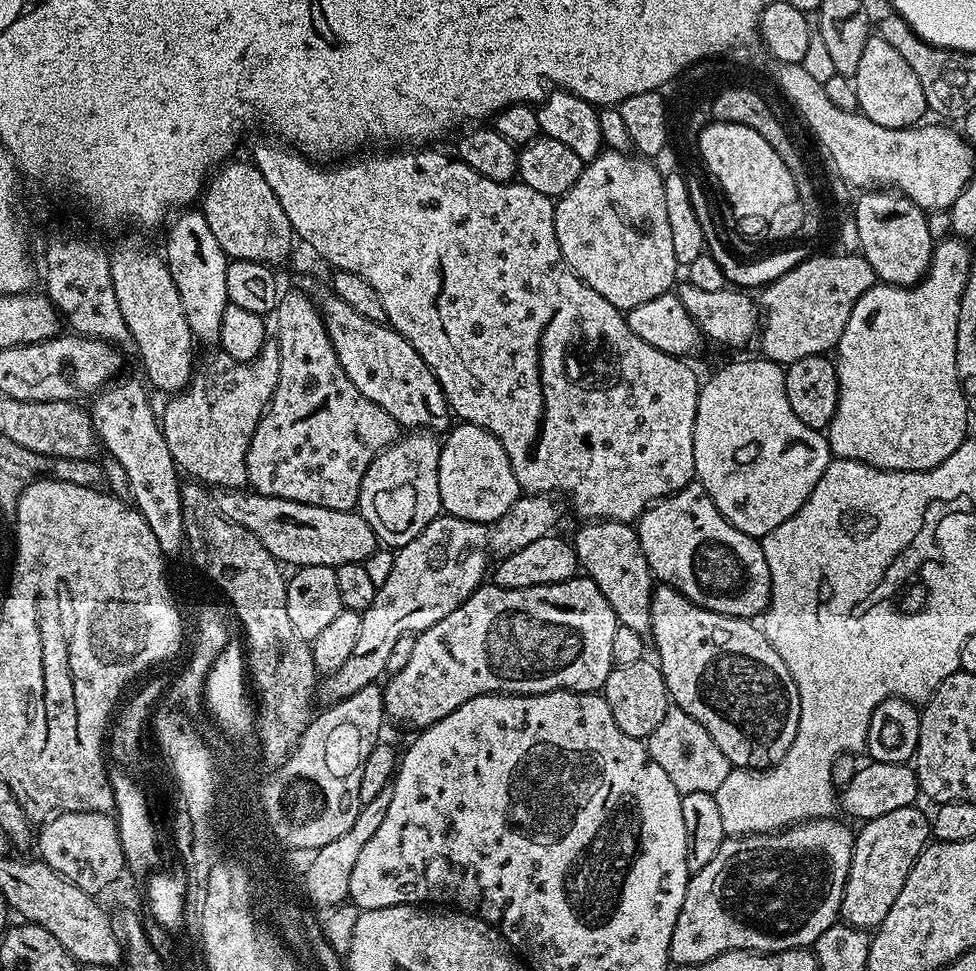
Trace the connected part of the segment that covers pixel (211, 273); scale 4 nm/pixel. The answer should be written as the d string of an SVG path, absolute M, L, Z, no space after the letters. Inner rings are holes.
M184 210L177 216L180 217L172 225L167 225L168 241L164 244L162 255L170 270L170 278L174 278L174 286L178 286L182 314L186 314L193 337L199 343L201 340L204 344L215 345L220 339L222 314L228 305L226 270L229 259L224 255L222 246L218 246L218 238L214 238L210 226L206 226L203 211Z

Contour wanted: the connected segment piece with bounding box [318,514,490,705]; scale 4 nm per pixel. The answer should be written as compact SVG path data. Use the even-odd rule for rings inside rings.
M441 514L430 522L430 526L426 526L426 530L422 530L422 534L418 534L418 538L414 538L414 542L399 548L394 555L394 570L390 570L390 578L382 582L374 594L374 602L370 602L362 614L362 634L358 634L354 654L350 654L338 670L327 673L319 681L318 696L324 699L325 705L336 704L339 700L350 698L350 694L358 694L358 690L377 683L381 679L379 676L383 677L388 672L390 654L394 654L394 645L402 634L419 634L434 626L434 622L442 622L450 610L462 606L462 602L466 602L466 598L470 598L470 594L485 583L487 576L484 575L490 572L488 533L489 529L477 520Z

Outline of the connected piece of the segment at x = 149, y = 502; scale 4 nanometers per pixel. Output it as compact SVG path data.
M117 379L104 391L96 393L90 407L92 426L103 448L105 446L112 456L110 458L126 470L133 505L146 518L165 559L172 560L183 551L185 543L180 474L166 443L157 409L155 412L148 401L149 389L145 381L124 379Z

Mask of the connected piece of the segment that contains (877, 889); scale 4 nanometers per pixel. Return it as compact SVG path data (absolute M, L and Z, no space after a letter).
M913 804L899 808L880 818L865 821L855 833L855 848L852 851L850 874L843 888L840 906L841 919L849 927L872 930L885 920L890 907L898 898L905 880L913 869L914 862L924 852L931 837L929 815Z

